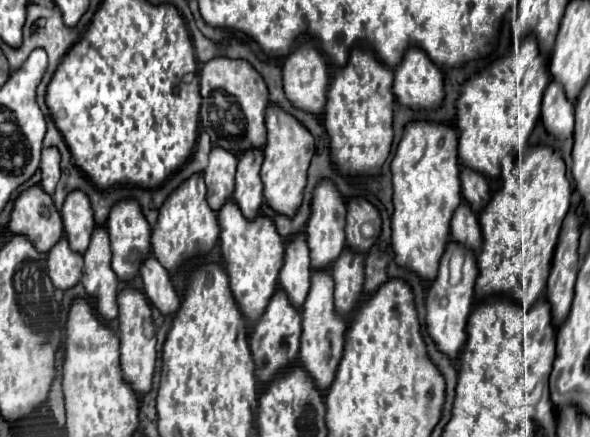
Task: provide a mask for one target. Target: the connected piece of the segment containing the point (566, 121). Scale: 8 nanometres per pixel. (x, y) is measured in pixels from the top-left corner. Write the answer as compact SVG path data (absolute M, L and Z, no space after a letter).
M554 80L544 92L542 122L548 134L552 134L556 140L566 140L574 134L574 104L566 98L562 86L558 86Z

